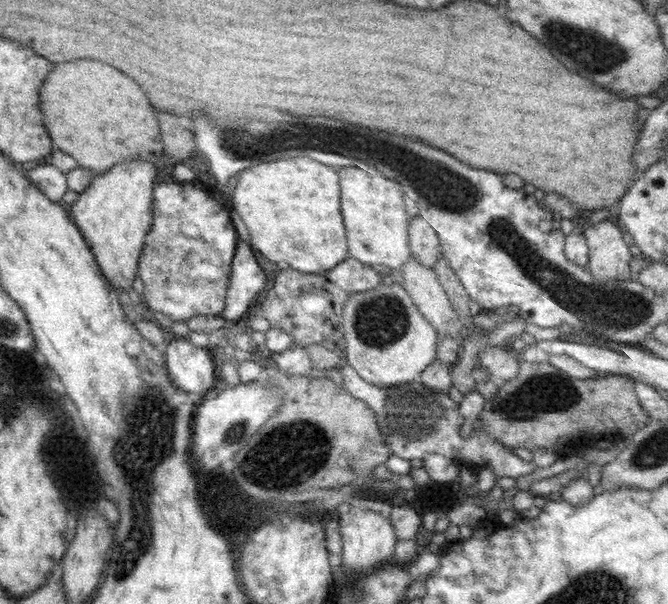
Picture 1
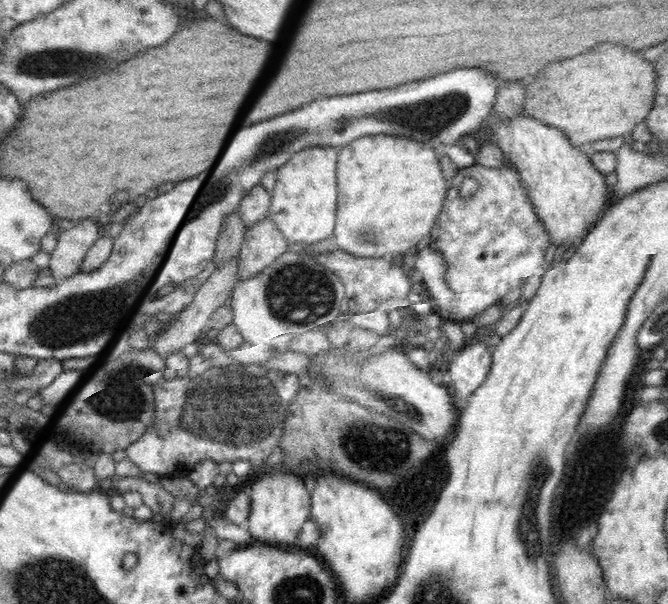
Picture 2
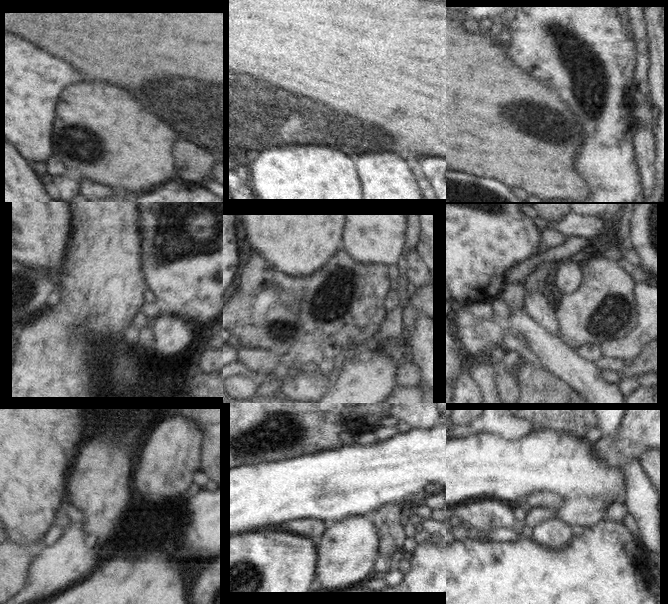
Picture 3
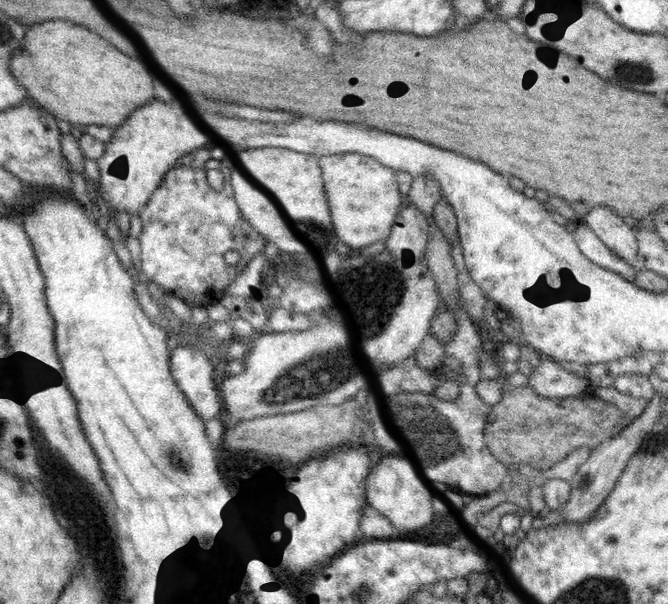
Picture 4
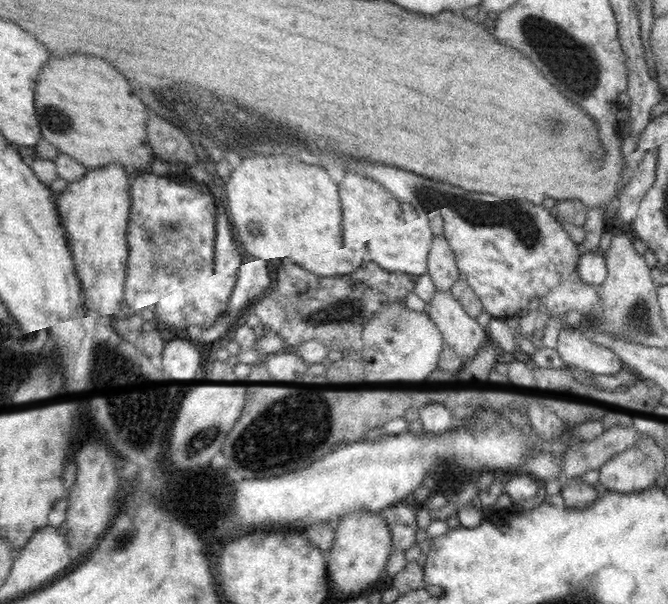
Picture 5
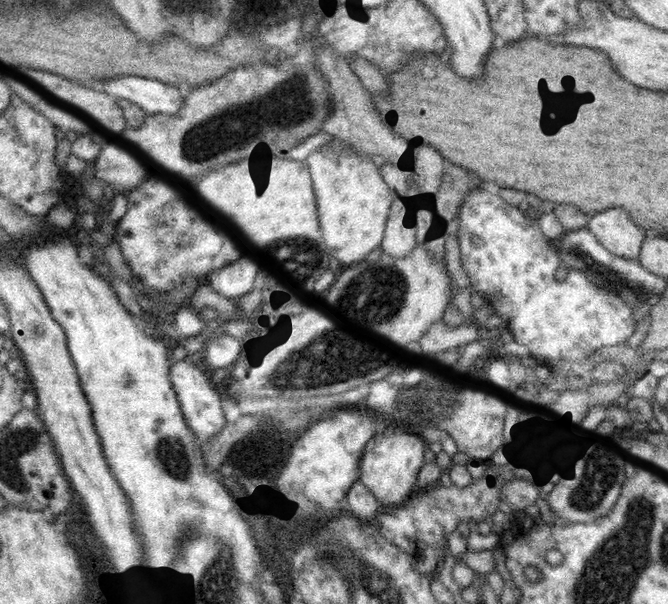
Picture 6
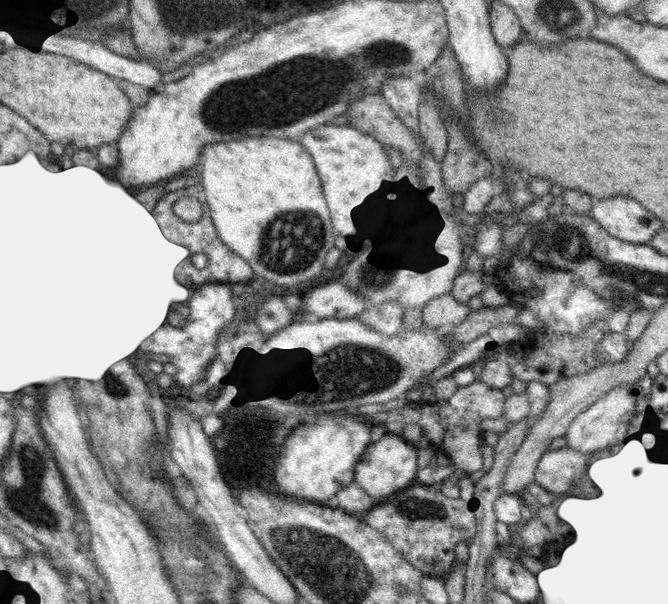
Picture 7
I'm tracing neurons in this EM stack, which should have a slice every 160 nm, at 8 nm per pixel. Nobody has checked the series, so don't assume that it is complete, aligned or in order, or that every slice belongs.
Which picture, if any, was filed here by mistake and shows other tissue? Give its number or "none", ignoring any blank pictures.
none

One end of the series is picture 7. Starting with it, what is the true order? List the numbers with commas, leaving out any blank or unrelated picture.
7, 6, 4, 2, 1, 5, 3

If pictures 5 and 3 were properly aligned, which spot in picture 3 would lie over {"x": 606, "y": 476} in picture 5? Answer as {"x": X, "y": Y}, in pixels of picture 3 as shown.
{"x": 574, "y": 501}

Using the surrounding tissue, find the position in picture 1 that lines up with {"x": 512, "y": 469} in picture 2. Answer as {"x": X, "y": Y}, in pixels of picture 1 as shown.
{"x": 147, "y": 476}

